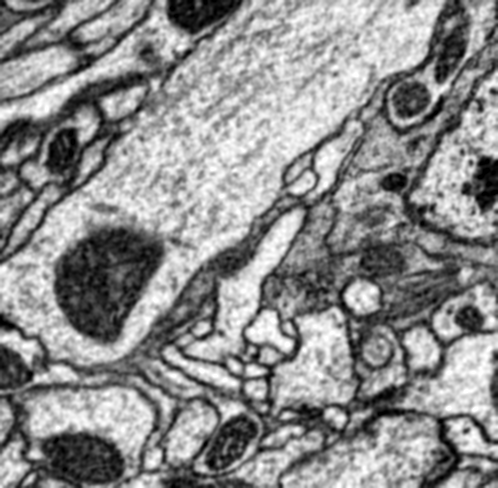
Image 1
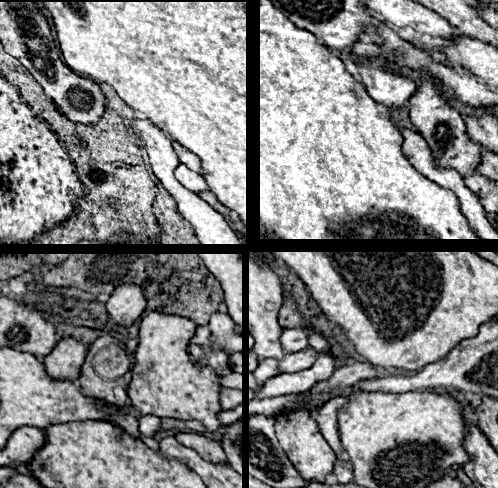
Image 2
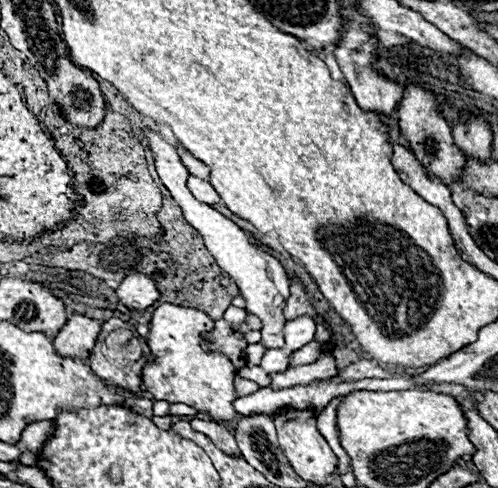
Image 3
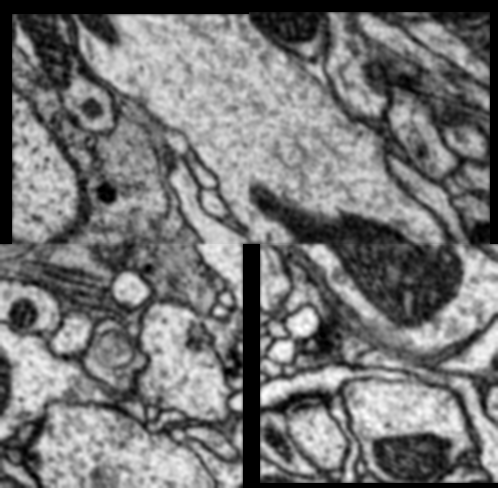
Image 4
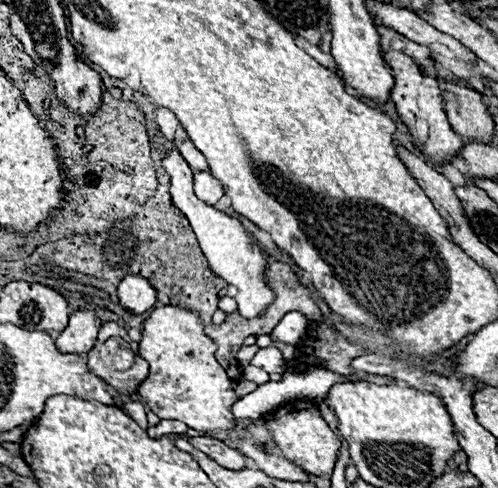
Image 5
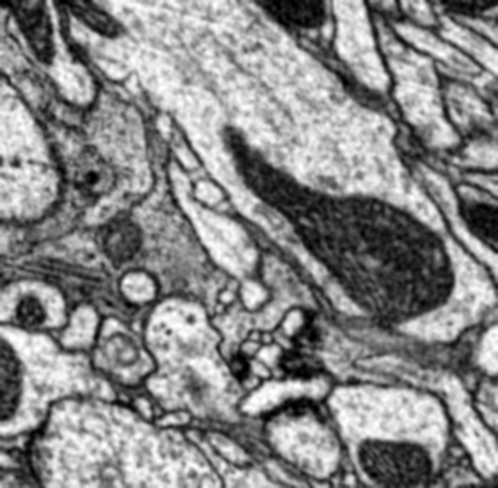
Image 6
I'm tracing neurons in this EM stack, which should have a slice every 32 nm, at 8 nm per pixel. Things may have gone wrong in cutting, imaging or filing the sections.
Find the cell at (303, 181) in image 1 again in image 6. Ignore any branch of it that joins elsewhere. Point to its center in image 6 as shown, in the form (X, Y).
(209, 194)

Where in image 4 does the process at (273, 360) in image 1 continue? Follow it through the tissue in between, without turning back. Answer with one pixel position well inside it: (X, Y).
(223, 333)

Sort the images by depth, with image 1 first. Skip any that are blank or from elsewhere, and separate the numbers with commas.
1, 2, 3, 4, 5, 6

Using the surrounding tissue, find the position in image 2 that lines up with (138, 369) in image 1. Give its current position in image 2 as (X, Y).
(358, 378)

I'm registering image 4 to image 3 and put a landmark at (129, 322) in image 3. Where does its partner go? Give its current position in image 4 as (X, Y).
(121, 323)

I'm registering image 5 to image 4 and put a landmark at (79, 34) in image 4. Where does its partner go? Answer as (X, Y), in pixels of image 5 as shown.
(72, 19)

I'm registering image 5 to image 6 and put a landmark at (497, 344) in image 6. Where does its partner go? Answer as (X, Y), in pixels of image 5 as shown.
(497, 345)

